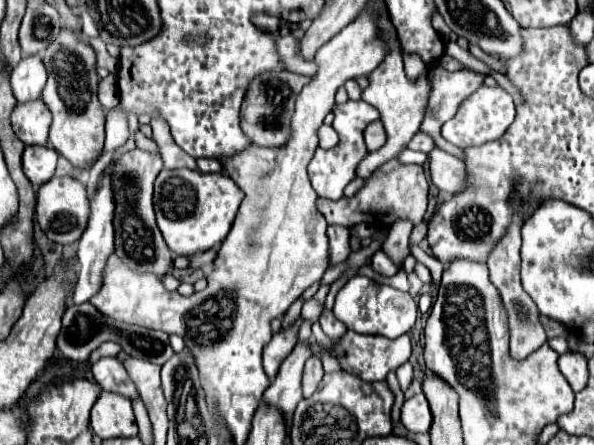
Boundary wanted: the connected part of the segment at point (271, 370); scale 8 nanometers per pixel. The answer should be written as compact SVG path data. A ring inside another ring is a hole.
M298 320L290 330L284 330L280 334L274 334L272 340L268 342L268 346L264 348L264 372L266 372L266 376L270 380L276 378L280 364L286 360L286 356L296 346L296 334L298 334L300 322L302 320Z

